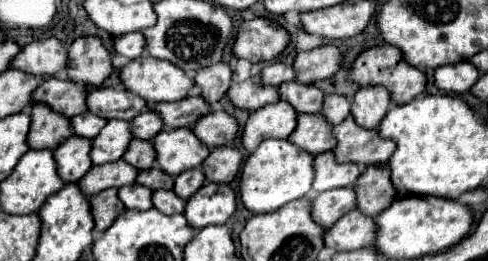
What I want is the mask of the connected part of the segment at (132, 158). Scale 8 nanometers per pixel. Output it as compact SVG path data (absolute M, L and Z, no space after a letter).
M131 140L129 148L125 150L123 160L131 166L137 166L139 170L147 170L155 162L155 150L153 144L147 140Z

